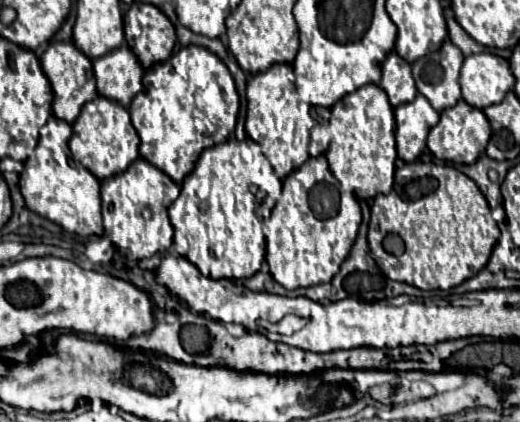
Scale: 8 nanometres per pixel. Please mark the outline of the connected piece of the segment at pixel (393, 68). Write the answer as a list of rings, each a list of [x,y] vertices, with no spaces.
[[[390,52],[382,64],[380,86],[386,90],[392,106],[406,104],[414,100],[416,96],[416,86],[414,86],[410,64],[402,60],[396,52]]]

